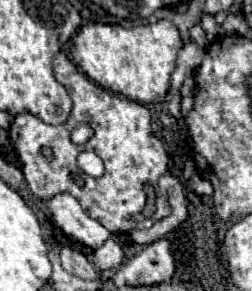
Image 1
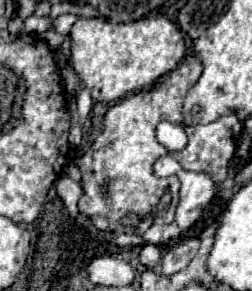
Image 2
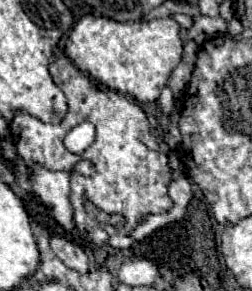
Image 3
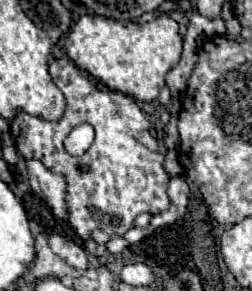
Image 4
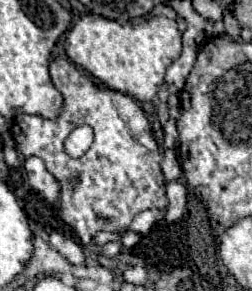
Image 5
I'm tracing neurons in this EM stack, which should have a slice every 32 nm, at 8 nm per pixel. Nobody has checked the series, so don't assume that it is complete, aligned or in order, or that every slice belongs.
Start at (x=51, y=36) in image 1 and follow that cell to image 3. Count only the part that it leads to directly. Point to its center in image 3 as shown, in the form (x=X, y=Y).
(x=7, y=29)

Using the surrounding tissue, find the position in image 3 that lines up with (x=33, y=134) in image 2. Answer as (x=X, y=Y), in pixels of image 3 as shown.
(x=218, y=134)

